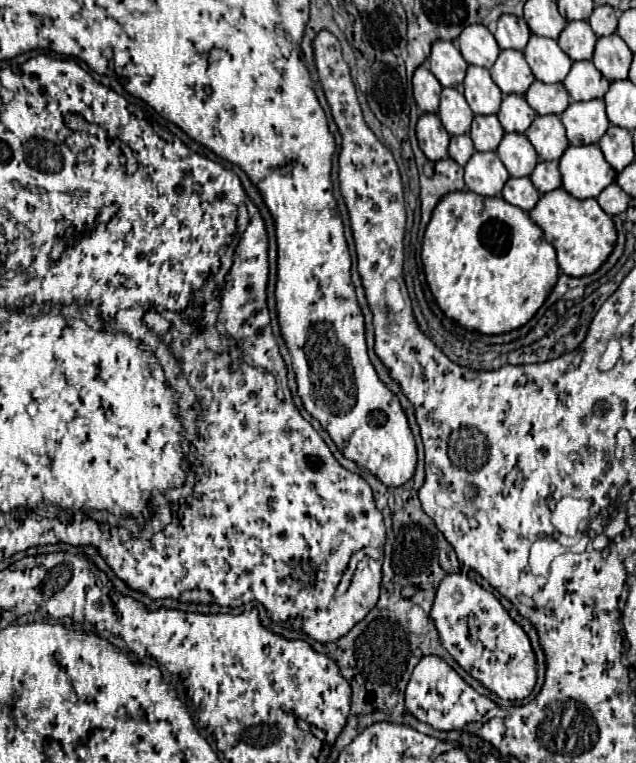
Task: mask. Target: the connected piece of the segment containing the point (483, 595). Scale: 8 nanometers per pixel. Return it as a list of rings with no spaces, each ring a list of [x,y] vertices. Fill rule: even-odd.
[[[449,574],[437,588],[431,618],[447,652],[485,688],[505,700],[523,700],[533,692],[537,660],[531,640],[491,592],[467,576]]]

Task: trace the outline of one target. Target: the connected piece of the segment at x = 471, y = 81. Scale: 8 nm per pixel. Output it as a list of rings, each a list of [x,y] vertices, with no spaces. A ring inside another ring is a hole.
[[[469,66],[467,76],[463,80],[465,98],[475,114],[497,114],[503,92],[499,86],[491,80],[489,70],[481,66]]]

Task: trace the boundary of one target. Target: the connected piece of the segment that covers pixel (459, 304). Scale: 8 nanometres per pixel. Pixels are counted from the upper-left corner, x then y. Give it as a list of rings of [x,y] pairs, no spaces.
[[[469,190],[449,192],[437,204],[423,236],[421,262],[439,308],[463,328],[481,334],[503,334],[527,324],[559,278],[555,248],[543,238],[541,228],[531,222],[525,210],[509,204],[501,196],[479,196]]]

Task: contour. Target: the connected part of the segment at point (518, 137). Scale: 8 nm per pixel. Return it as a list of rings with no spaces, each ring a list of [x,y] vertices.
[[[509,132],[497,146],[497,156],[511,176],[529,176],[537,164],[537,152],[529,138],[519,132]]]

